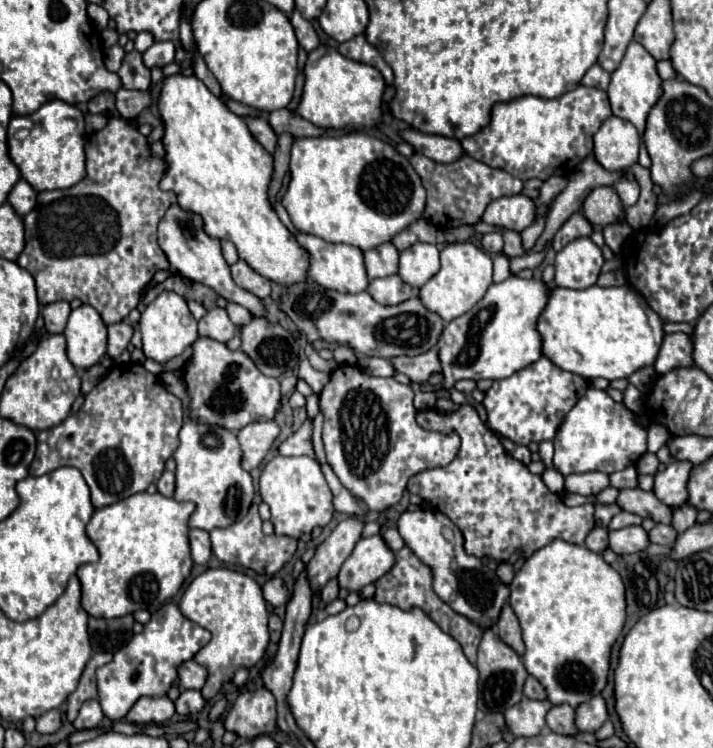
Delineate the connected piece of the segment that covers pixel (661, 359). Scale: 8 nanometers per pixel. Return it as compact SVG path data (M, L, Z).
M684 332L668 334L662 340L662 346L658 350L654 368L658 374L666 374L672 368L692 366L692 344L690 338Z

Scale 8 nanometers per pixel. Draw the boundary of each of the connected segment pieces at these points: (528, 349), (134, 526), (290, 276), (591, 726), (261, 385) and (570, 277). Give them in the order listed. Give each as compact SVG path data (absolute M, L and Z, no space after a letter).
M510 276L504 282L492 284L488 288L488 292L484 294L484 298L466 314L450 320L444 326L444 332L438 338L438 358L440 358L440 366L442 366L442 374L444 374L444 386L452 388L452 380L500 380L500 378L508 378L514 372L518 372L520 368L536 362L542 356L542 338L536 330L536 318L540 316L544 304L548 302L548 292L550 286L542 280L524 280L518 276Z
M138 492L116 504L94 510L86 524L86 534L100 552L96 564L82 564L78 568L78 580L82 586L82 608L94 618L118 618L132 614L140 608L158 610L168 598L172 598L190 576L192 556L188 546L188 518L194 512L192 502L176 502L162 494Z
M172 74L166 76L158 96L158 112L164 122L162 144L166 150L166 170L160 180L162 190L170 190L178 198L178 206L186 212L202 216L204 230L212 238L232 240L242 260L246 260L264 278L288 286L306 278L308 252L298 246L294 236L280 222L268 202L268 182L272 176L272 156L252 138L244 118L236 116L222 100L218 100L194 76Z
M598 694L598 696L590 698L588 702L584 702L576 708L574 724L580 732L596 732L604 724L606 718L608 718L606 704L604 704L602 696Z
M210 338L194 342L194 354L184 366L184 380L192 398L192 418L198 422L240 430L250 422L274 418L280 406L280 382L276 378L260 374L242 350L232 352Z
M576 238L556 254L554 282L564 288L588 288L596 284L602 270L602 250L590 238Z

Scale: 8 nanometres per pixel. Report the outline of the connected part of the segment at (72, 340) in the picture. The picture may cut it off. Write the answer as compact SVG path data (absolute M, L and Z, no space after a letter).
M88 304L72 310L64 336L68 342L66 354L78 370L88 370L106 354L106 326L100 314Z

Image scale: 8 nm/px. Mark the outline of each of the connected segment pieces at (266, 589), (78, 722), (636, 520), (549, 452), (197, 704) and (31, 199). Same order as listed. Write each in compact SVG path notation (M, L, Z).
M272 576L270 580L266 580L262 592L266 602L270 602L272 606L284 606L288 602L288 588L280 576Z
M88 700L78 712L78 718L72 722L76 730L88 730L88 728L98 728L100 722L104 720L104 712L100 708L98 700Z
M618 512L612 520L610 520L610 524L608 524L608 528L624 528L624 526L632 526L632 524L642 524L642 518L638 516L638 514L632 514L632 512Z
M544 441L539 445L538 453L541 460L547 468L552 468L552 459L554 456L554 445L552 441Z
M184 690L176 700L176 712L180 716L196 716L206 706L206 700L198 690Z
M20 178L16 182L16 186L10 190L8 202L12 204L12 208L16 210L18 216L26 216L28 210L32 210L32 206L36 204L36 190L32 190L32 186L28 186L28 182L24 182L24 178Z

